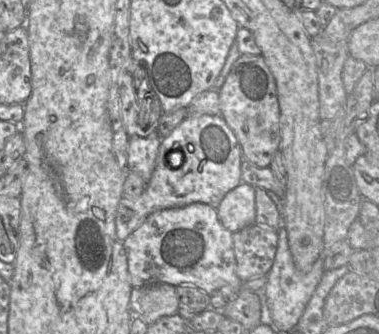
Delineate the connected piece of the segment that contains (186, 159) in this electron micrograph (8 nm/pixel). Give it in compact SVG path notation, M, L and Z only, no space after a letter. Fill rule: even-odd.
M220 115L186 117L161 140L155 168L145 190L135 198L122 197L115 219L117 237L124 241L149 215L159 210L193 203L207 204L216 209L224 196L242 183L241 163L239 142ZM173 151L180 151L183 155L183 162L178 168L167 164L167 156Z

